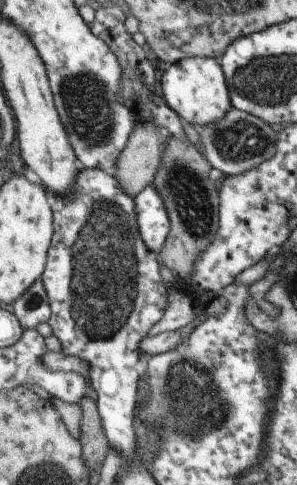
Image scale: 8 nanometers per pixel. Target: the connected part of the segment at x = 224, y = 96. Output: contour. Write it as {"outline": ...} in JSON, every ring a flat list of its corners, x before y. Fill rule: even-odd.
{"outline":[[190,57,177,60,170,66,164,66,161,77,158,81,165,104,192,127,213,125,224,118,231,107,224,75,213,58]]}

